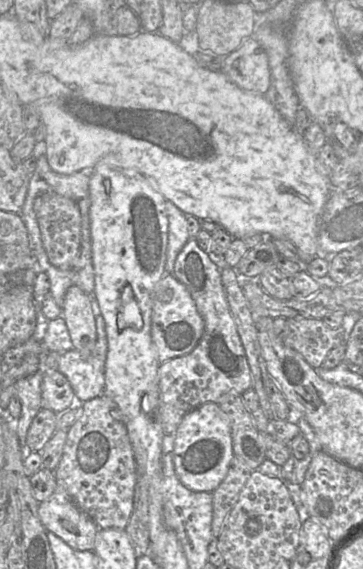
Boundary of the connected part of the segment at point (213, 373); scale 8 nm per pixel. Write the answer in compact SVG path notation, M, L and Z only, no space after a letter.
M189 238L178 254L174 275L186 285L190 291L198 312L204 320L204 332L198 344L190 353L161 363L158 369L156 390L149 390L142 399L142 410L148 415L158 416L165 434L175 434L183 417L191 410L207 403L217 402L225 394L242 394L253 387L253 377L247 355L222 284L221 270L203 251L196 239Z

